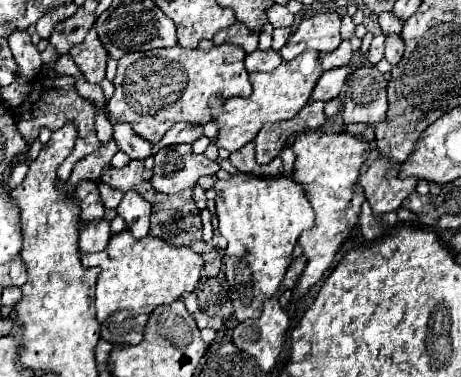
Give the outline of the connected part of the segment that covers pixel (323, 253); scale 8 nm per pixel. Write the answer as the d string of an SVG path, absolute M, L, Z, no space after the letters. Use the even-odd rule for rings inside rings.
M304 132L292 144L296 154L294 174L310 200L316 222L310 230L304 230L298 238L298 244L306 256L306 268L294 286L292 298L302 298L316 282L320 282L322 274L330 268L340 244L348 238L352 226L358 220L360 204L364 200L364 192L356 188L356 180L360 176L360 166L368 158L370 144L366 140L358 140L346 132L340 134L326 134L326 132Z

